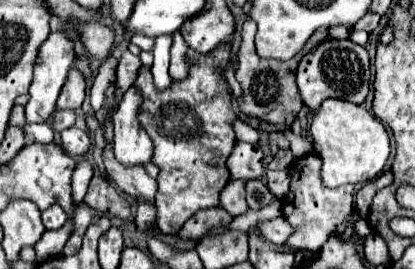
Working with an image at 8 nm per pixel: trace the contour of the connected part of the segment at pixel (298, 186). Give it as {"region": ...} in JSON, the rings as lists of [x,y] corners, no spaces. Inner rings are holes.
{"region":[[[314,153],[305,156],[305,161],[312,161],[311,171],[290,172],[290,192],[282,200],[284,218],[296,228],[296,232],[288,238],[288,246],[296,250],[320,250],[322,244],[330,238],[330,234],[348,218],[354,204],[354,186],[342,188],[326,188],[320,176],[321,159]]]}

